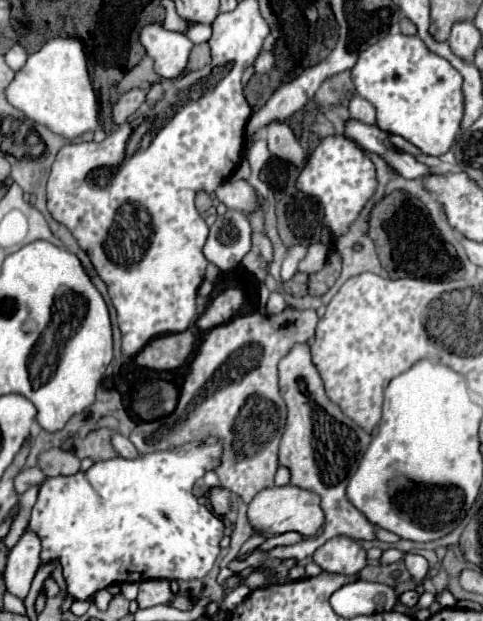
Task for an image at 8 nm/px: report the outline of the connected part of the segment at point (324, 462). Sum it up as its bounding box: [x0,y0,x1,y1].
[268,343,376,559]

